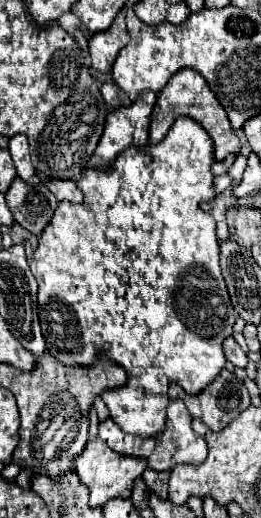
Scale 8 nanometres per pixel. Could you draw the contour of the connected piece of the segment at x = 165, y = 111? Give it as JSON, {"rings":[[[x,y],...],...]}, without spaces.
{"rings":[[[181,69],[177,71],[169,83],[159,91],[157,95],[157,103],[151,115],[151,131],[149,131],[149,143],[159,143],[167,129],[175,123],[175,119],[179,115],[187,115],[191,119],[195,119],[197,123],[203,125],[203,129],[209,133],[209,137],[213,139],[213,149],[215,149],[215,161],[223,161],[227,155],[237,155],[239,153],[239,137],[235,135],[235,131],[231,129],[231,123],[227,119],[225,109],[221,107],[221,103],[217,101],[215,93],[209,89],[207,81],[203,79],[201,73],[197,73],[195,69]]]}

